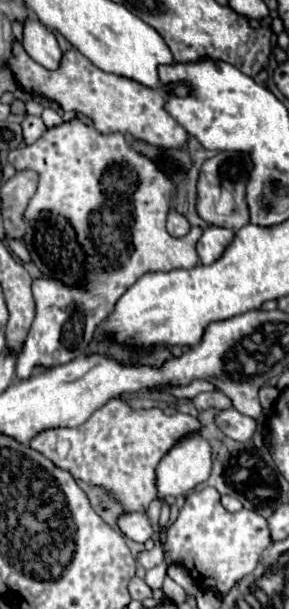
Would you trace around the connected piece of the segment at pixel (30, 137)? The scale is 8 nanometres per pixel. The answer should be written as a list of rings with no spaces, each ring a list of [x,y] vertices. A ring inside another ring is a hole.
[[[26,115],[26,117],[22,119],[22,129],[24,129],[24,141],[26,141],[28,145],[32,145],[32,141],[36,141],[36,139],[42,137],[42,133],[46,131],[46,125],[44,125],[44,121],[42,121],[40,117]]]

